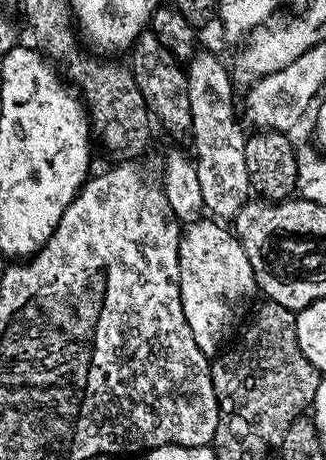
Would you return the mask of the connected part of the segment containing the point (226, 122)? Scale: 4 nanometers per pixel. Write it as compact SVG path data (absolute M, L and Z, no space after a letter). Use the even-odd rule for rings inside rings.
M195 52L185 66L188 100L192 106L192 127L189 132L189 136L194 137L192 157L200 175L203 206L211 209L215 218L233 219L252 197L248 163L244 155L247 134L242 133L238 117L234 114L234 89L230 83L232 73L227 62L225 65L216 54L202 52Z

